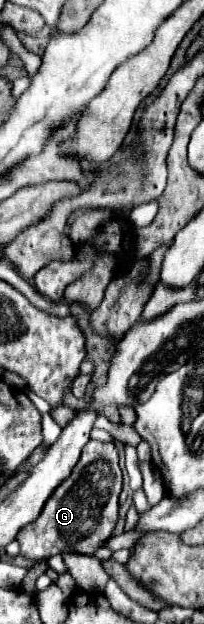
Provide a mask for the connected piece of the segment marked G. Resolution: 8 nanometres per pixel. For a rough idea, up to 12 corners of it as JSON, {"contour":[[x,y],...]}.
{"contour":[[88,441],[20,555],[94,555],[118,521],[114,443]]}

